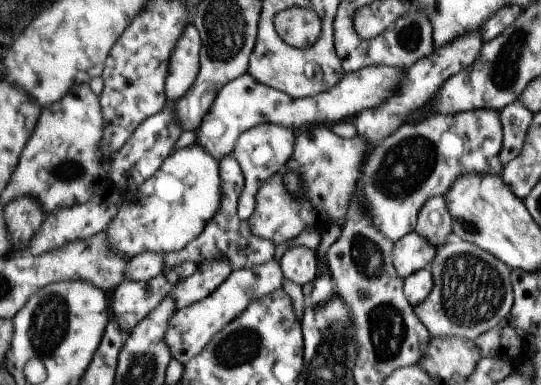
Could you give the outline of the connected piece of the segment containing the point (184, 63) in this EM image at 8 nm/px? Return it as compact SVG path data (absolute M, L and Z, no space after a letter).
M188 23L183 27L183 33L177 39L167 61L168 72L163 83L163 95L167 101L179 99L195 81L199 69L200 45L197 29L192 23Z

